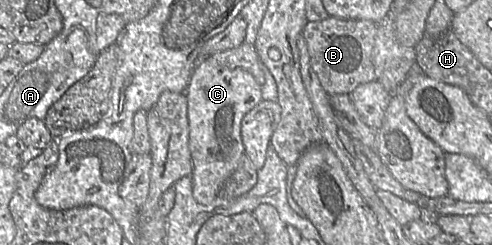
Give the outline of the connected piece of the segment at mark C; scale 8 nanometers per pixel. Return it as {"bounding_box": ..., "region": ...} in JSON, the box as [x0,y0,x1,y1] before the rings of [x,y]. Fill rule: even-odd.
{"bounding_box":[185,57,263,205],"region":[[[208,57],[196,65],[185,95],[188,103],[192,195],[197,203],[206,205],[218,195],[244,154],[241,121],[263,100],[262,87],[250,72],[221,66]]]}

